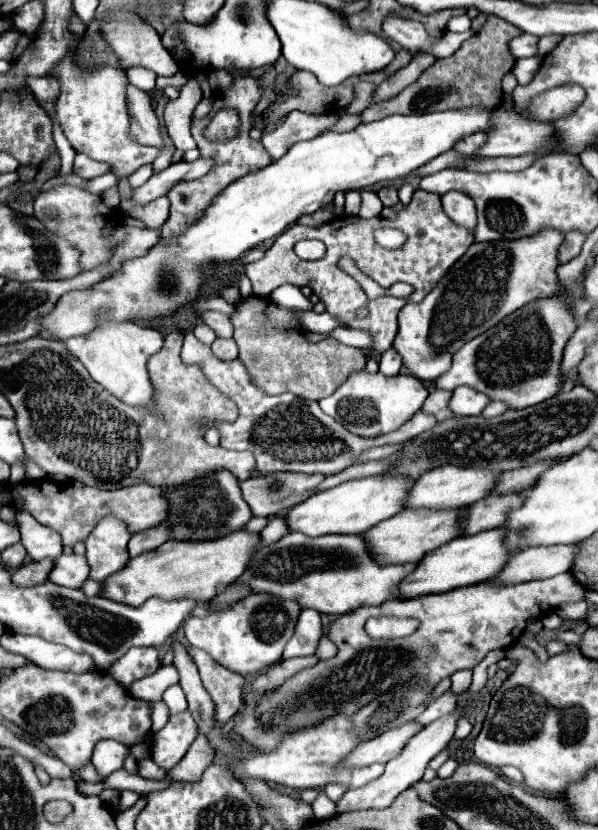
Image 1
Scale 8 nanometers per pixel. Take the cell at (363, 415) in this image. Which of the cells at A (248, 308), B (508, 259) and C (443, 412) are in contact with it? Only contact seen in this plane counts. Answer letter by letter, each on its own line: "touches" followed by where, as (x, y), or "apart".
A: touches (341, 384)
B: touches (415, 377)
C: touches (425, 398)

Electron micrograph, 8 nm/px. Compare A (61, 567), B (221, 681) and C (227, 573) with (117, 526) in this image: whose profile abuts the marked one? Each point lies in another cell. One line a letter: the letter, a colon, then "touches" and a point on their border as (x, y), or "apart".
A: touches (88, 564)
B: apart
C: touches (117, 572)

